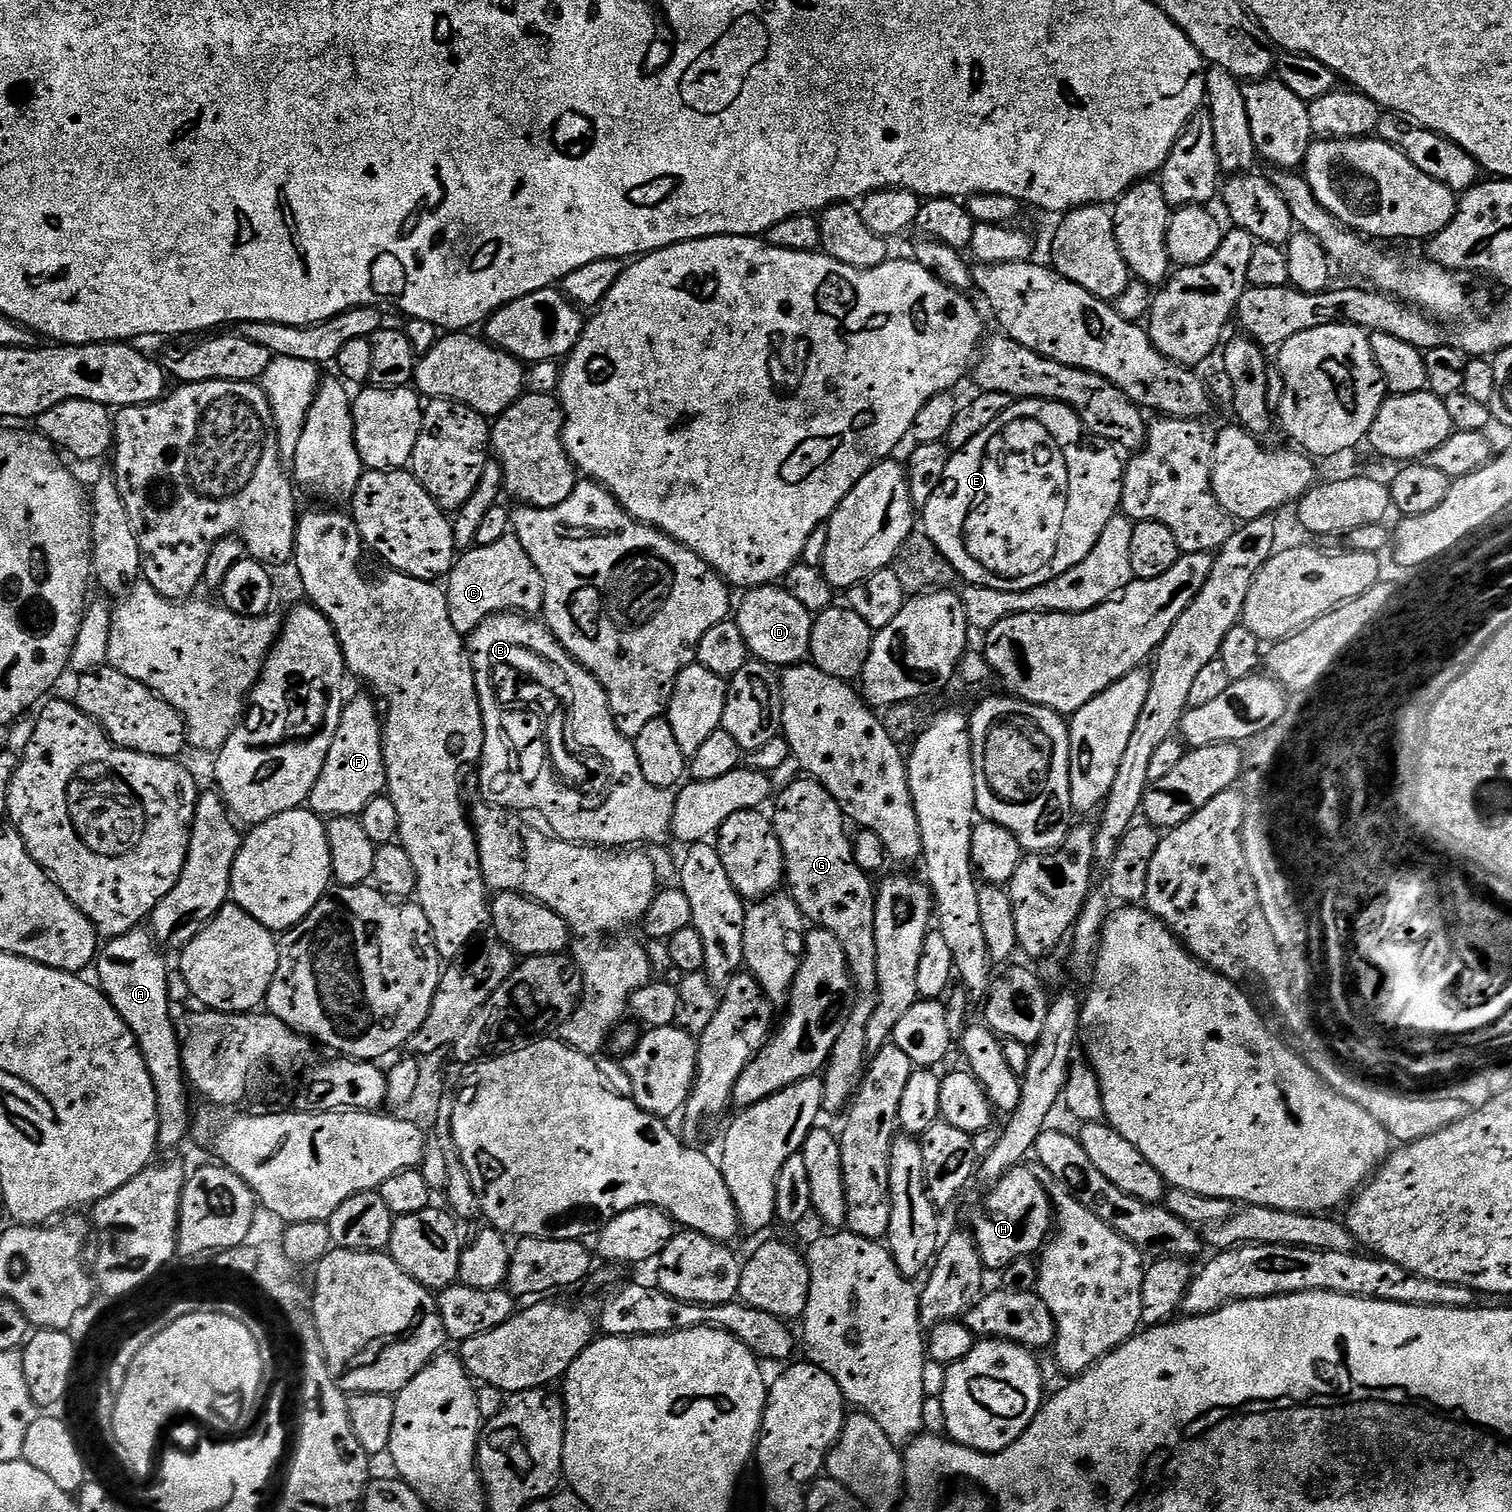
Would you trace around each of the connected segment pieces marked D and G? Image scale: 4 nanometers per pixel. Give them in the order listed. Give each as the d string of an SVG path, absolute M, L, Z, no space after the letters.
M782 586L749 588L743 593L740 609L735 609L734 619L742 638L746 638L749 653L762 664L791 666L801 663L810 654L813 615Z
M803 779L794 781L789 788L784 788L781 792L779 789L774 800L776 813L771 813L770 819L776 827L778 842L782 846L786 888L799 915L813 920L813 925L825 928L842 942L844 953L848 956L852 983L855 991L860 991L848 1021L842 1026L839 1025L834 1050L822 1076L823 1111L843 1113L853 1103L854 1093L866 1075L866 1065L870 1060L866 1030L878 1006L880 993L878 942L874 940L876 893L874 884L868 881L867 874L860 869L860 864L852 853L852 844L848 841L847 830L844 829L844 811L818 781Z

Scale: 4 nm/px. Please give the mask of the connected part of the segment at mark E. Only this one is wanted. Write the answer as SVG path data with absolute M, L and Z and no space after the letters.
M1016 400L1005 412L998 414L998 418L994 418L994 422L990 422L990 426L986 426L986 430L978 434L978 438L971 440L965 448L953 451L949 455L942 482L938 490L934 490L930 502L926 502L926 506L922 509L922 531L949 560L957 577L961 581L964 579L965 585L977 584L1003 592L1025 592L1066 574L1066 570L1078 566L1078 562L1085 560L1090 550L1094 550L1102 530L1106 530L1106 522L1110 522L1110 518L1118 514L1124 489L1126 464L1123 459L1120 461L1121 453L1108 441L1099 438L1088 441L1084 440L1084 436L1086 437L1086 429L1080 423L1080 415L1072 408L1056 400Z

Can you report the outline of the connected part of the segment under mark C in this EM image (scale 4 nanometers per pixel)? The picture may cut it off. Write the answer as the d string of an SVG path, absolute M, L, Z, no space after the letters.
M514 534L498 538L498 542L490 542L490 546L476 544L467 549L453 563L446 577L446 591L450 622L454 622L454 630L465 638L471 637L483 620L501 612L536 614L544 607L542 574L538 574L538 566L530 562L530 554L526 554Z

